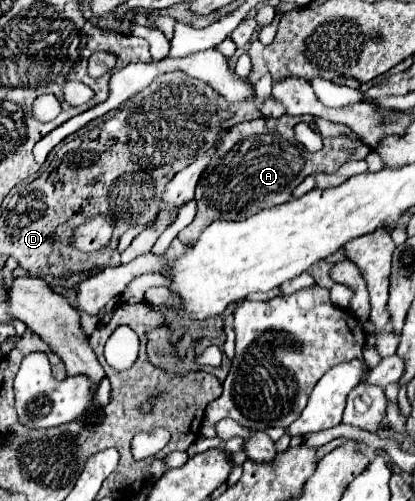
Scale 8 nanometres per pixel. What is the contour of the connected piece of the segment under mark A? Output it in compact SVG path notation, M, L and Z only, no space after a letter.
M283 115L279 119L255 119L235 125L227 139L223 139L219 153L207 167L207 173L199 179L199 185L195 189L197 199L197 215L191 225L187 225L177 237L185 245L193 245L203 229L217 219L231 219L239 221L243 217L249 217L251 213L257 213L259 209L267 205L285 203L291 199L293 189L311 173L333 173L339 165L347 161L359 161L365 159L371 149L353 137L333 137L323 139L323 149L317 153L309 153L299 145L293 137L293 127L299 121L307 121L313 125L313 117L291 117Z

